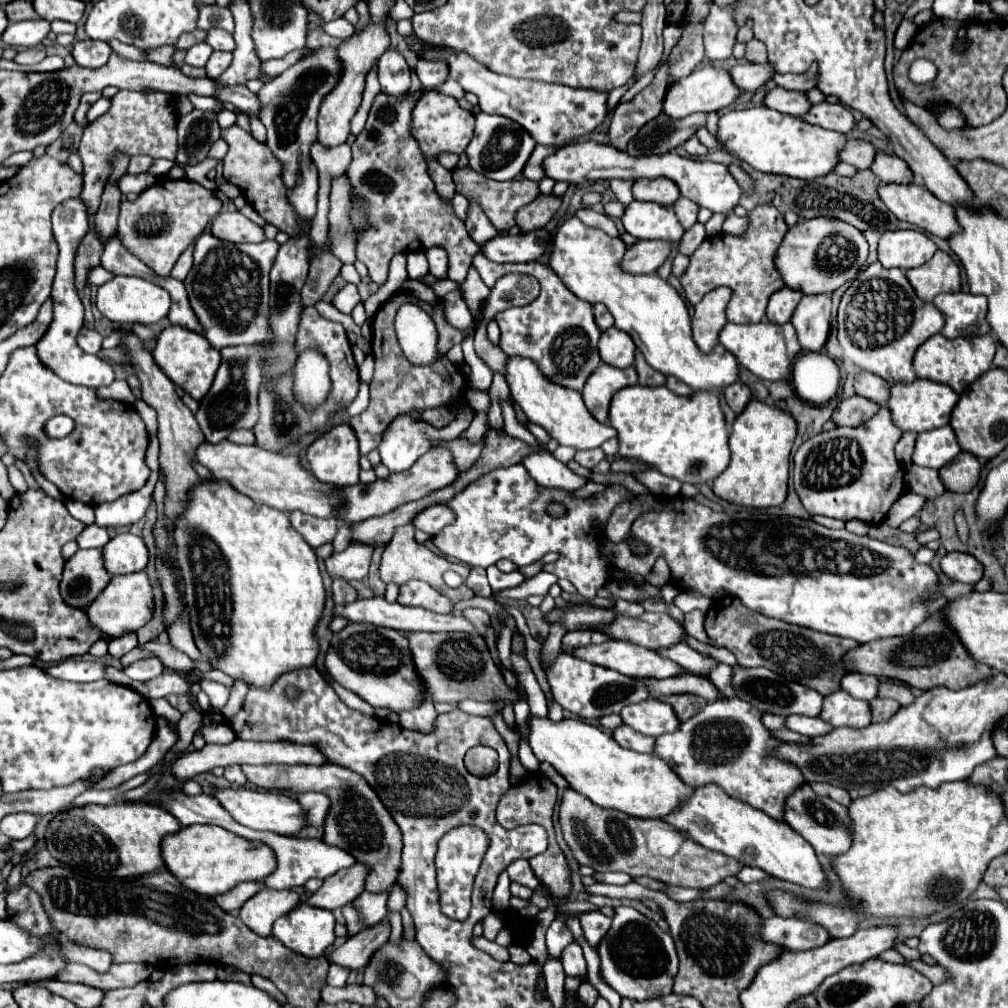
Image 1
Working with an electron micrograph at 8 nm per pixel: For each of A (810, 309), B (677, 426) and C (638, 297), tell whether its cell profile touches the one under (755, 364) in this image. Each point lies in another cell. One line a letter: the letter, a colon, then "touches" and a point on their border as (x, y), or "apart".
A: touches (796, 335)
B: apart
C: touches (731, 353)

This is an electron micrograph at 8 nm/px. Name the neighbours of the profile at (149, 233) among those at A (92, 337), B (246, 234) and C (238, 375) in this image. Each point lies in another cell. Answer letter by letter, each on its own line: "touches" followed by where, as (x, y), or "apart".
A: apart
B: touches (212, 219)
C: apart

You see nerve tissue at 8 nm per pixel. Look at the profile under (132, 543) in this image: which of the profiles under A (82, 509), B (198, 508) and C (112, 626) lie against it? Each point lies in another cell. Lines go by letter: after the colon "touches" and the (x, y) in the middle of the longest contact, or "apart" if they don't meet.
A: apart
B: apart
C: touches (127, 573)

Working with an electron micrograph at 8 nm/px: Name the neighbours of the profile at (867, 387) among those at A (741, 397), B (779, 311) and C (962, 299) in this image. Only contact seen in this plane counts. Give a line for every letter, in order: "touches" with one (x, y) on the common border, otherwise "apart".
A: apart
B: apart
C: apart

